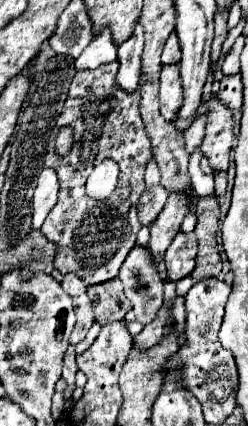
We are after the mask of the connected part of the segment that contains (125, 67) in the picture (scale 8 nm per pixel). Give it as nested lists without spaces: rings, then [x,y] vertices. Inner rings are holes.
[[[138,23],[134,29],[134,35],[124,41],[118,47],[118,75],[116,75],[116,85],[124,89],[126,93],[134,93],[138,83],[140,83],[140,55],[144,47],[144,31],[142,25]]]

